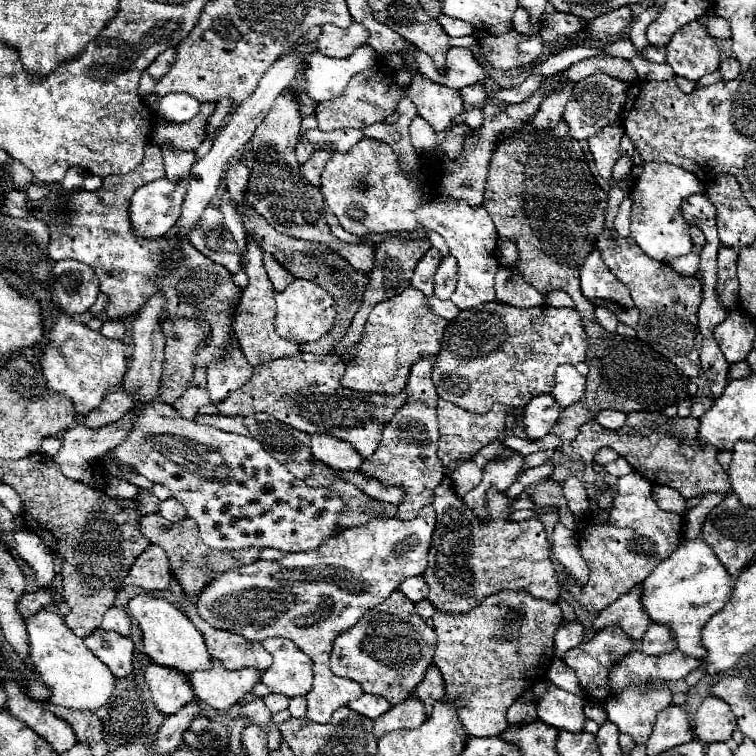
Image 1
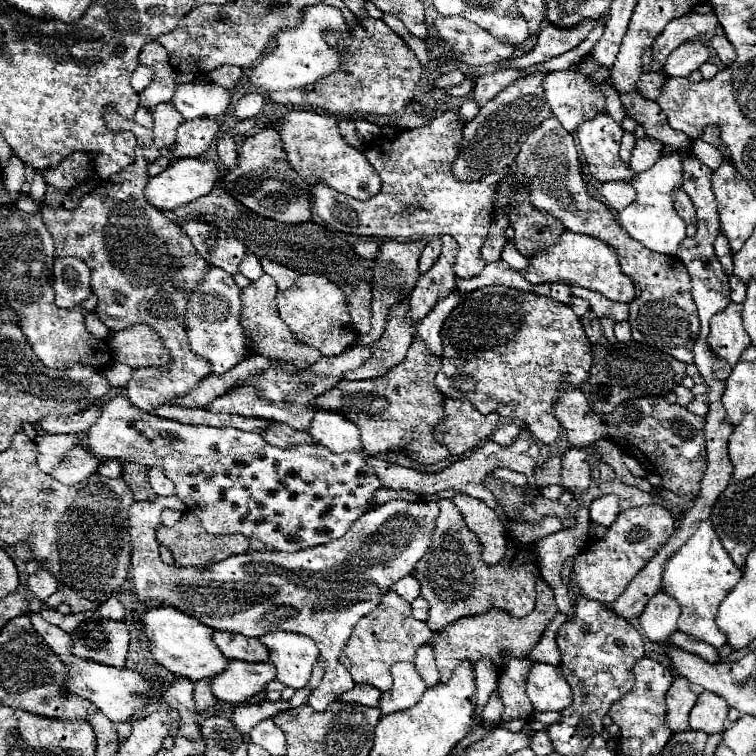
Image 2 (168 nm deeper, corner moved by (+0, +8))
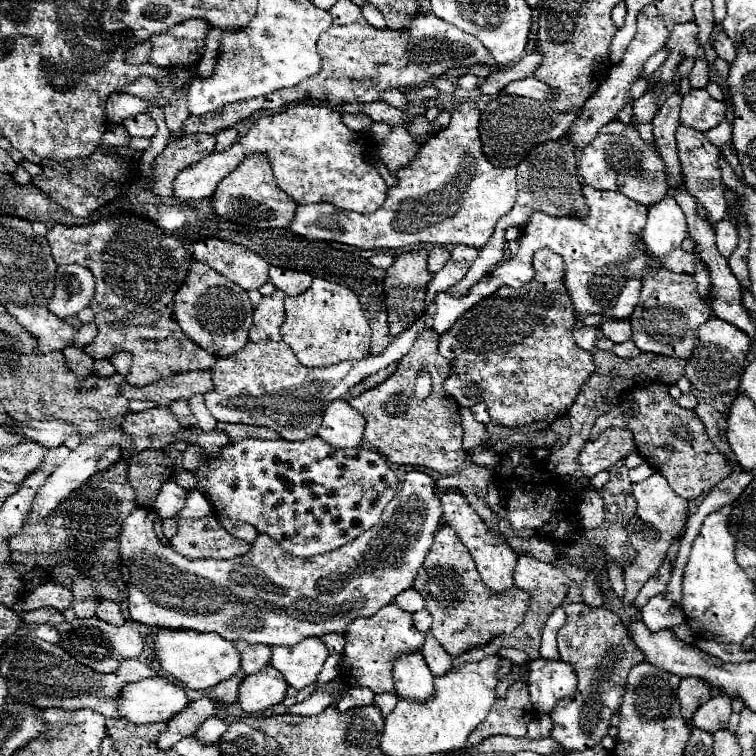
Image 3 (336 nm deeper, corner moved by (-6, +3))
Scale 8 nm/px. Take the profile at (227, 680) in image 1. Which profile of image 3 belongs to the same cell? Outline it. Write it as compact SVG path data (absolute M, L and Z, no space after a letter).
M268 664L258 674L244 676L240 682L238 704L244 712L260 712L274 704L280 704L286 696L286 688L288 684L284 676Z

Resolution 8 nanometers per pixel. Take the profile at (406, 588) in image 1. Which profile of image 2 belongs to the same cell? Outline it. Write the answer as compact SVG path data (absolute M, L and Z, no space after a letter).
M408 575L408 577L400 579L398 583L392 585L392 589L408 603L412 603L420 595L420 583L418 583L418 579L414 575Z

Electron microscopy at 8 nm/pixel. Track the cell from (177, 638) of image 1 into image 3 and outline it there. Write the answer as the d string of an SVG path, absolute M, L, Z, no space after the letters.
M160 628L154 642L158 660L162 670L172 674L176 680L180 680L184 686L194 690L206 690L222 680L232 678L236 672L240 672L240 654L232 646L230 640L224 640L216 636L214 632L192 632L192 630L168 630Z

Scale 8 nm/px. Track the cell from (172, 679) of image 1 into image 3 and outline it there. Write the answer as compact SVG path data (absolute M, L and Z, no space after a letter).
M208 718L194 734L192 734L192 738L196 738L196 740L200 740L200 744L204 742L204 744L214 744L214 742L218 742L220 740L220 736L226 732L226 724L222 724L222 720L218 720L218 718Z

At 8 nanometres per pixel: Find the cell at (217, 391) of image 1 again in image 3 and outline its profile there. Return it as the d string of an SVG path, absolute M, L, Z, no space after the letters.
M198 260L190 262L190 272L186 282L174 296L174 316L188 338L192 338L200 348L212 352L218 358L232 356L248 342L248 330L252 326L254 306L244 288L228 282L216 270L204 266Z

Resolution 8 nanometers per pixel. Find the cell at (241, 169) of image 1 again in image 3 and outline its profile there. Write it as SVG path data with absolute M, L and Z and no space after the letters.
M228 128L228 130L222 130L216 134L216 150L218 152L228 150L234 142L236 142L236 130L234 128Z

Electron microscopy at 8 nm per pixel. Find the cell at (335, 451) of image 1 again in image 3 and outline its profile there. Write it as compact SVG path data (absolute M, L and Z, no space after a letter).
M336 400L328 404L322 416L322 426L318 428L318 436L334 448L360 446L364 424L366 420L360 412L350 408L346 400Z

